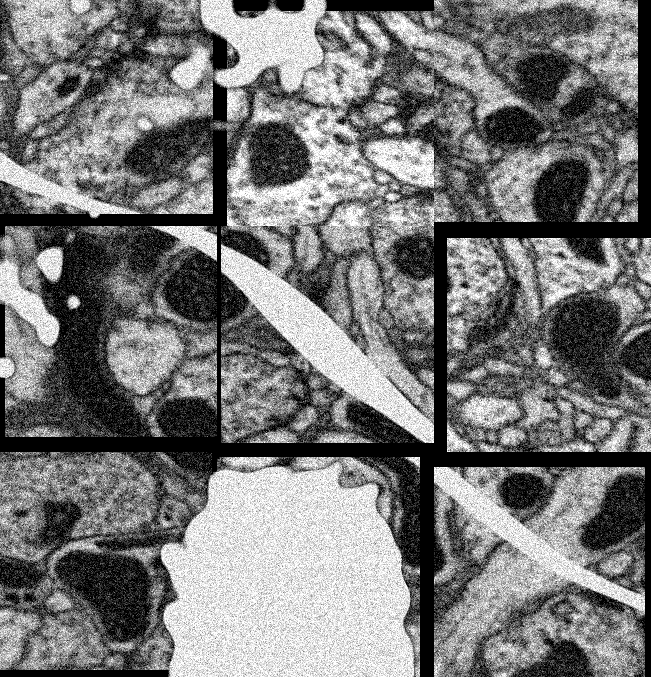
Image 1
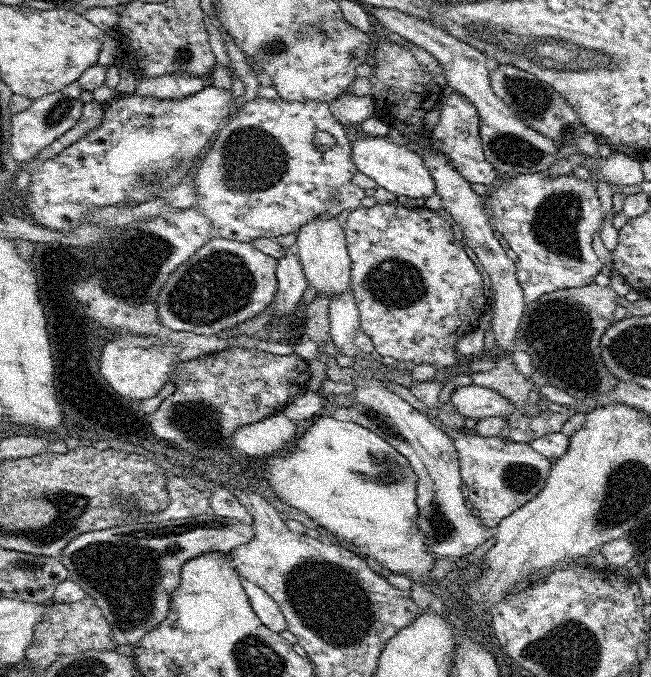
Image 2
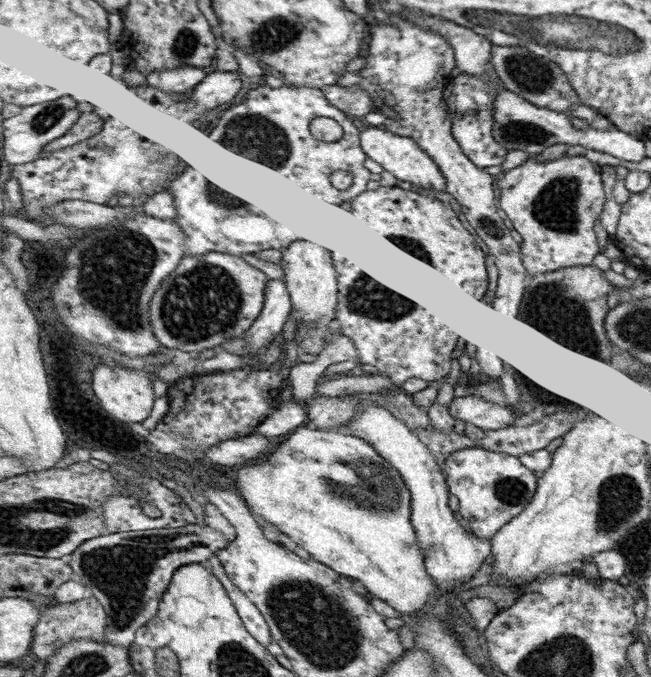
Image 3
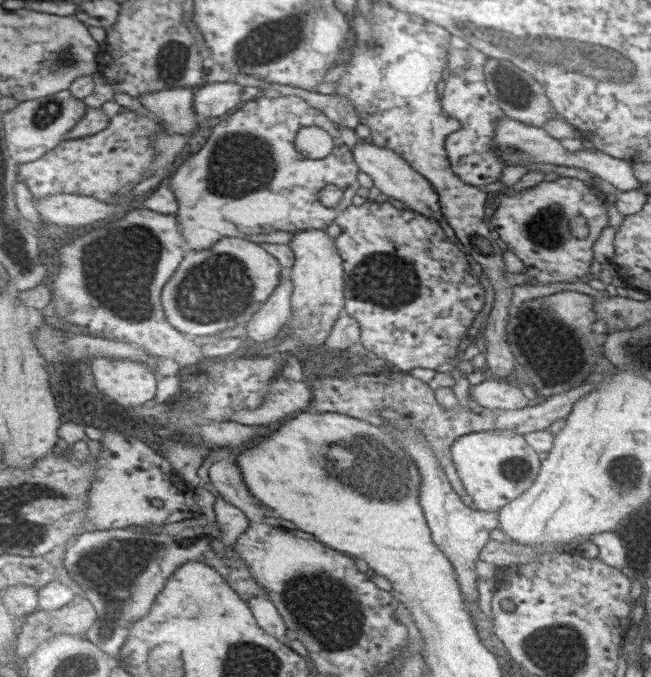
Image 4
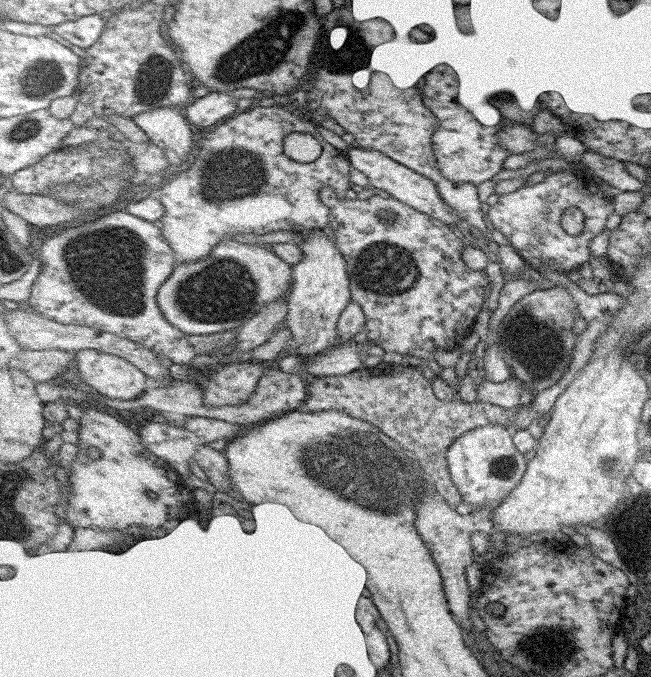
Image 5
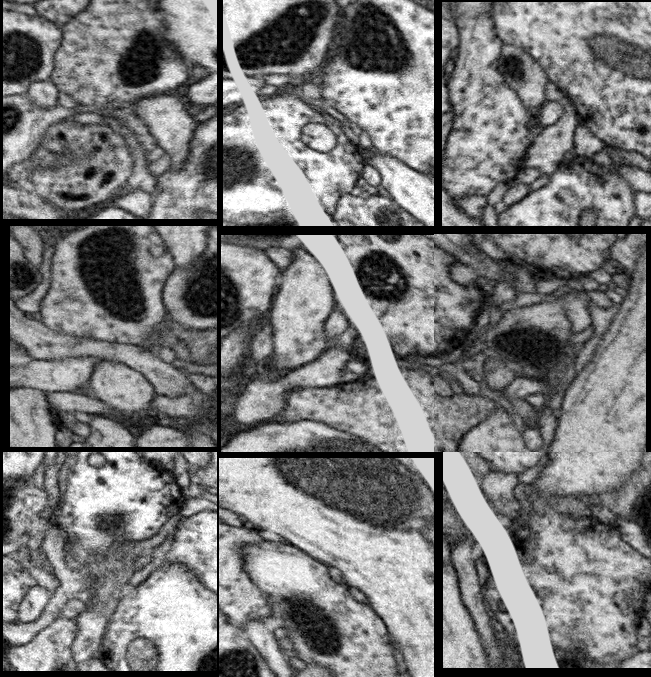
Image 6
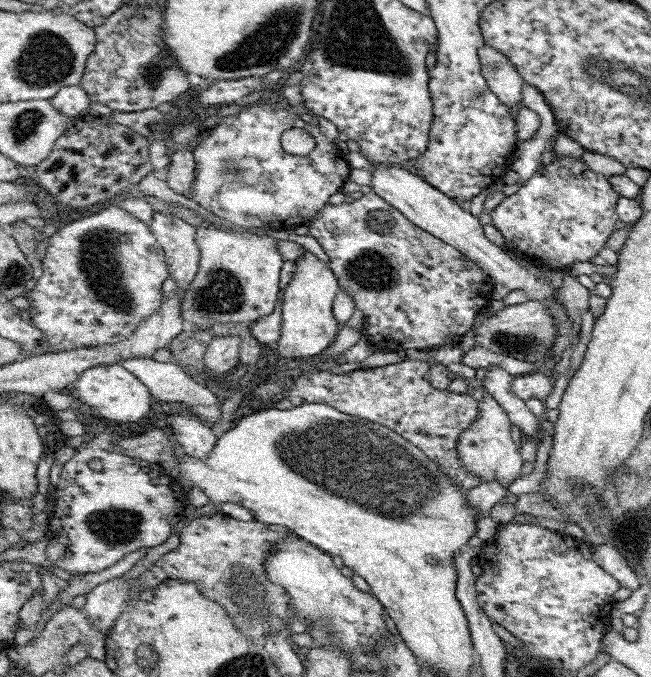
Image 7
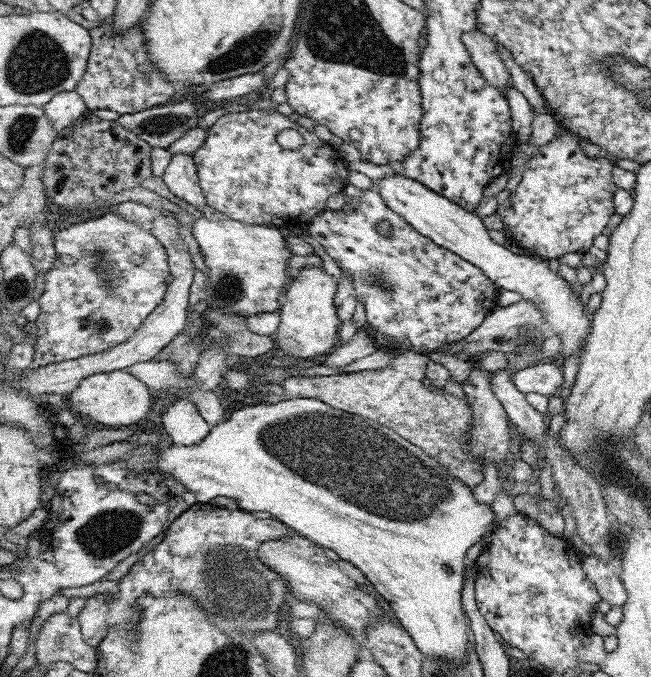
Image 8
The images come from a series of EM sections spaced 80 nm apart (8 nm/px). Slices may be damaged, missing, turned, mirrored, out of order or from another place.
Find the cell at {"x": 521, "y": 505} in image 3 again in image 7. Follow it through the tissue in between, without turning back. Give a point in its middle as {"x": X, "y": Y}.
{"x": 487, "y": 450}

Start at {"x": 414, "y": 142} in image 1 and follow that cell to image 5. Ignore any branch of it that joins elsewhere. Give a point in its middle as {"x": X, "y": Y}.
{"x": 386, "y": 172}

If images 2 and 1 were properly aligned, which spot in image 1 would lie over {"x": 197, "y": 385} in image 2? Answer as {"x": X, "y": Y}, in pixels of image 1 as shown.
{"x": 191, "y": 388}

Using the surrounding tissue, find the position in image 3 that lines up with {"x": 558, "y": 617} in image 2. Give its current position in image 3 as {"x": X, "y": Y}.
{"x": 555, "y": 631}

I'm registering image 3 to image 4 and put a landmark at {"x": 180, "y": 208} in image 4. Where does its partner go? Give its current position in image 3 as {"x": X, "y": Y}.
{"x": 169, "y": 216}

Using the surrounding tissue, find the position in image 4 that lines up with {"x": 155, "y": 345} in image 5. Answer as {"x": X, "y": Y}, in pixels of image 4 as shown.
{"x": 161, "y": 350}

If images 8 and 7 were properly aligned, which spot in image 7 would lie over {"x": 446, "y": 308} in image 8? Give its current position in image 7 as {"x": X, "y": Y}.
{"x": 440, "y": 301}

